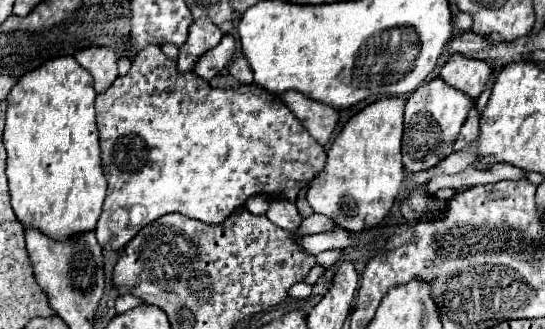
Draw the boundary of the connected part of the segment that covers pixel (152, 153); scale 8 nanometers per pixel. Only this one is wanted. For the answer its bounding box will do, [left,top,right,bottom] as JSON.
[96,44,326,250]

